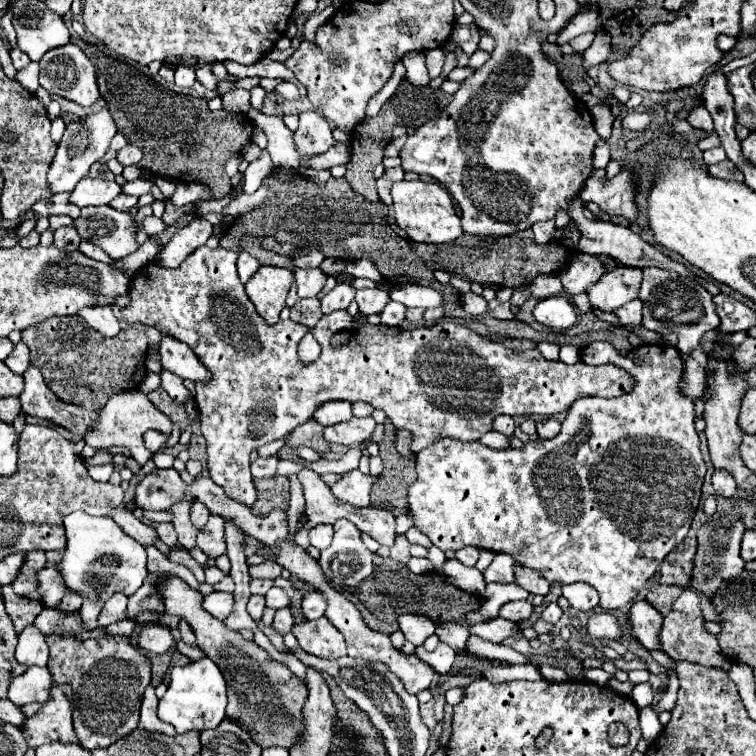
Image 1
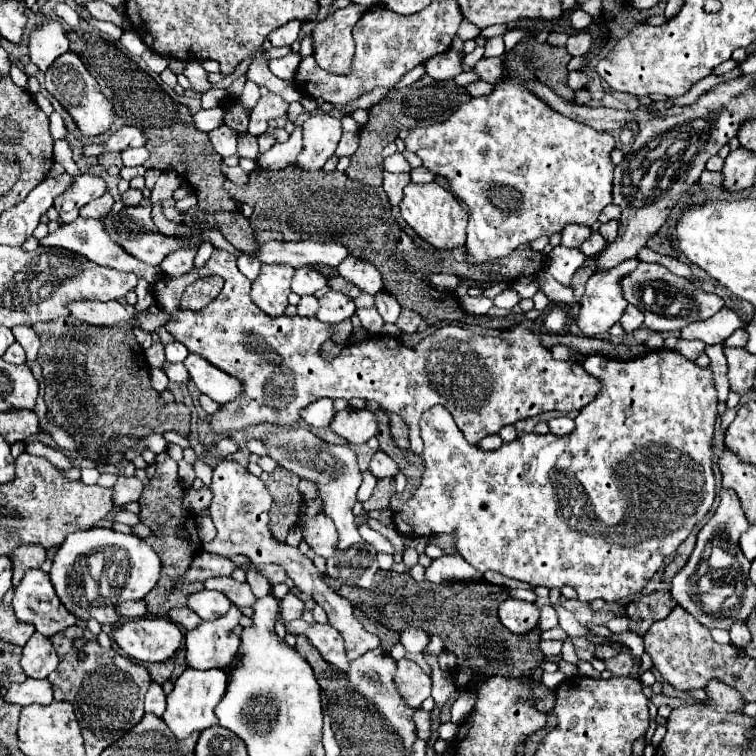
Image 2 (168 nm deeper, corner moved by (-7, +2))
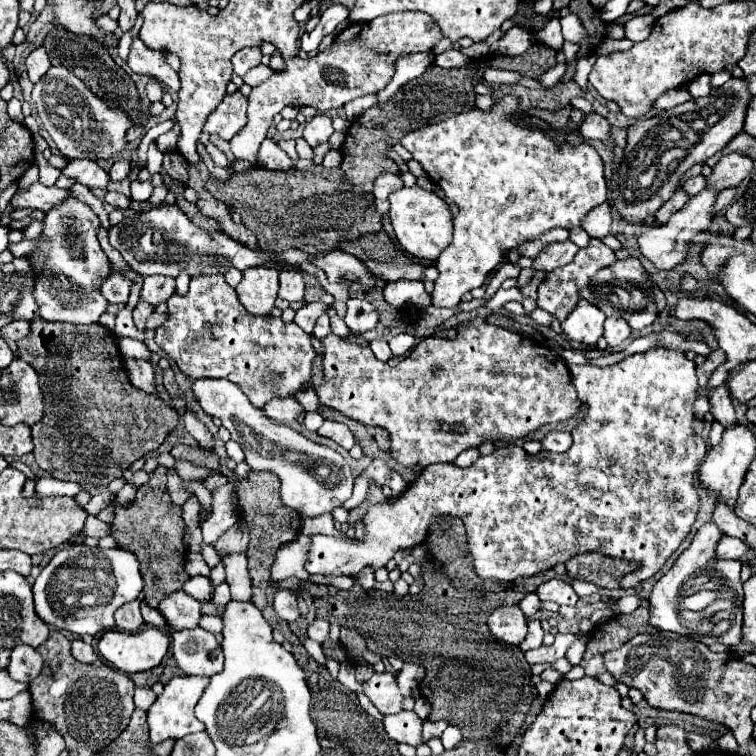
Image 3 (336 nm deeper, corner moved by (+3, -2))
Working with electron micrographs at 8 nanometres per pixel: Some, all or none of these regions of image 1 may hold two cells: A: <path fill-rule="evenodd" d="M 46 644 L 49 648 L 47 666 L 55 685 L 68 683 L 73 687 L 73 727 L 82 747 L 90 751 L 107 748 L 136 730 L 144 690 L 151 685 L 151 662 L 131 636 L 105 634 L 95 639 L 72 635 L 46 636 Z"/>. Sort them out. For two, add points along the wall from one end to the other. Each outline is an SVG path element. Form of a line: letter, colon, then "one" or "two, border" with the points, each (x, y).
A: one

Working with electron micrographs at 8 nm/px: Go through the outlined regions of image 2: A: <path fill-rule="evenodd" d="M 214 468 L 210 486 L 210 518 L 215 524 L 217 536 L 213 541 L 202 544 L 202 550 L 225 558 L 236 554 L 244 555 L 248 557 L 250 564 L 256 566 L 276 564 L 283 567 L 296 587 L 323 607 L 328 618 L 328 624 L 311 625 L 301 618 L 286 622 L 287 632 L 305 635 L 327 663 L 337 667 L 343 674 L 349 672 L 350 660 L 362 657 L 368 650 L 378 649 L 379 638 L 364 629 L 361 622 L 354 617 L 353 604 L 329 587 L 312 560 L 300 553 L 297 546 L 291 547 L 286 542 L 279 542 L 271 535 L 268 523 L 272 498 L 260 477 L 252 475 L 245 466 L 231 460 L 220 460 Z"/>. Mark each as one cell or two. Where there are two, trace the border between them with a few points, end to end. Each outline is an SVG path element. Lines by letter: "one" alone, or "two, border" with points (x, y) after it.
A: two, border (328, 624), (342, 638), (343, 651), (349, 660)

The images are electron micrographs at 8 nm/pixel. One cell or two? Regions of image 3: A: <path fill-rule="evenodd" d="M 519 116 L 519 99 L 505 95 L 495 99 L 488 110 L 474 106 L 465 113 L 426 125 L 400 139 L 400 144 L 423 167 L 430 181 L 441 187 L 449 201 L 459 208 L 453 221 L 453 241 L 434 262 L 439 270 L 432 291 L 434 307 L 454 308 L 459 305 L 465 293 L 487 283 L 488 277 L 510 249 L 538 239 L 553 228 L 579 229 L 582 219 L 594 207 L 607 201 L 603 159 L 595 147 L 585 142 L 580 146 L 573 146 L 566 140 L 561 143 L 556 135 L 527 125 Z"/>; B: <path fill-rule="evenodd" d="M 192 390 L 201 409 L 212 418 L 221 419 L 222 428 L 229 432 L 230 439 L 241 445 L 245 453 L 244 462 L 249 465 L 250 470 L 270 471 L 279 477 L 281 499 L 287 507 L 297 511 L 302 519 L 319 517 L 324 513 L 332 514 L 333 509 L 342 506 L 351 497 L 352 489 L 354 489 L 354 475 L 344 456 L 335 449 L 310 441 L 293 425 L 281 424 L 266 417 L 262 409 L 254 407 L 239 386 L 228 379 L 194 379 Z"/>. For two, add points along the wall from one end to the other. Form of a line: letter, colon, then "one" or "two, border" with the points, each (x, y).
A: one
B: one

